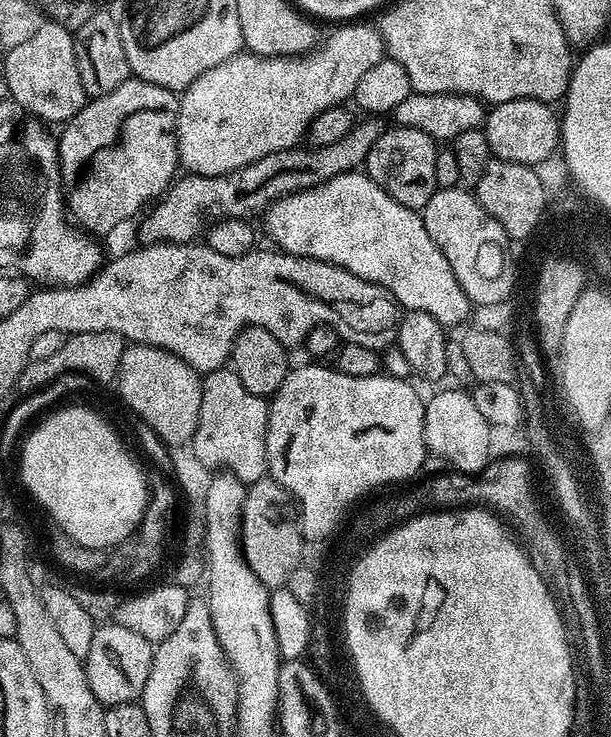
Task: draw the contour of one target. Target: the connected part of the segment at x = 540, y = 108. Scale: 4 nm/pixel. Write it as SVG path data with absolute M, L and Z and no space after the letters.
M511 100L495 105L487 113L483 126L493 157L506 162L540 166L543 160L550 159L554 154L557 155L560 142L560 122L557 113L552 113L552 110L554 110L552 104L543 104L540 100Z

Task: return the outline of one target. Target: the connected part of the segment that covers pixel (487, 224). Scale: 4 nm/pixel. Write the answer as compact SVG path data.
M467 187L441 188L426 202L422 210L424 225L434 238L434 246L446 254L458 286L466 293L473 305L498 303L508 300L516 280L512 277L512 256L508 253L508 235L482 210L475 195Z

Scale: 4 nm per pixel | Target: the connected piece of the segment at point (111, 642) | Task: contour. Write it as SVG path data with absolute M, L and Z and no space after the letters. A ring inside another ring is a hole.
M111 622L97 626L90 654L82 658L90 690L94 690L94 698L98 698L98 702L105 706L139 701L140 695L144 693L146 678L150 678L153 651L151 642L142 638L142 634L134 634L134 630L126 630L126 626Z

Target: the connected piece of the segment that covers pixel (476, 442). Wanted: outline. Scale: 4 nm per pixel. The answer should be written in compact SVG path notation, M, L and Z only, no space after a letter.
M450 386L432 397L424 405L424 437L429 453L446 458L448 468L461 474L480 474L489 467L493 456L490 452L492 425L482 418L478 406L474 406L471 395L459 387Z

